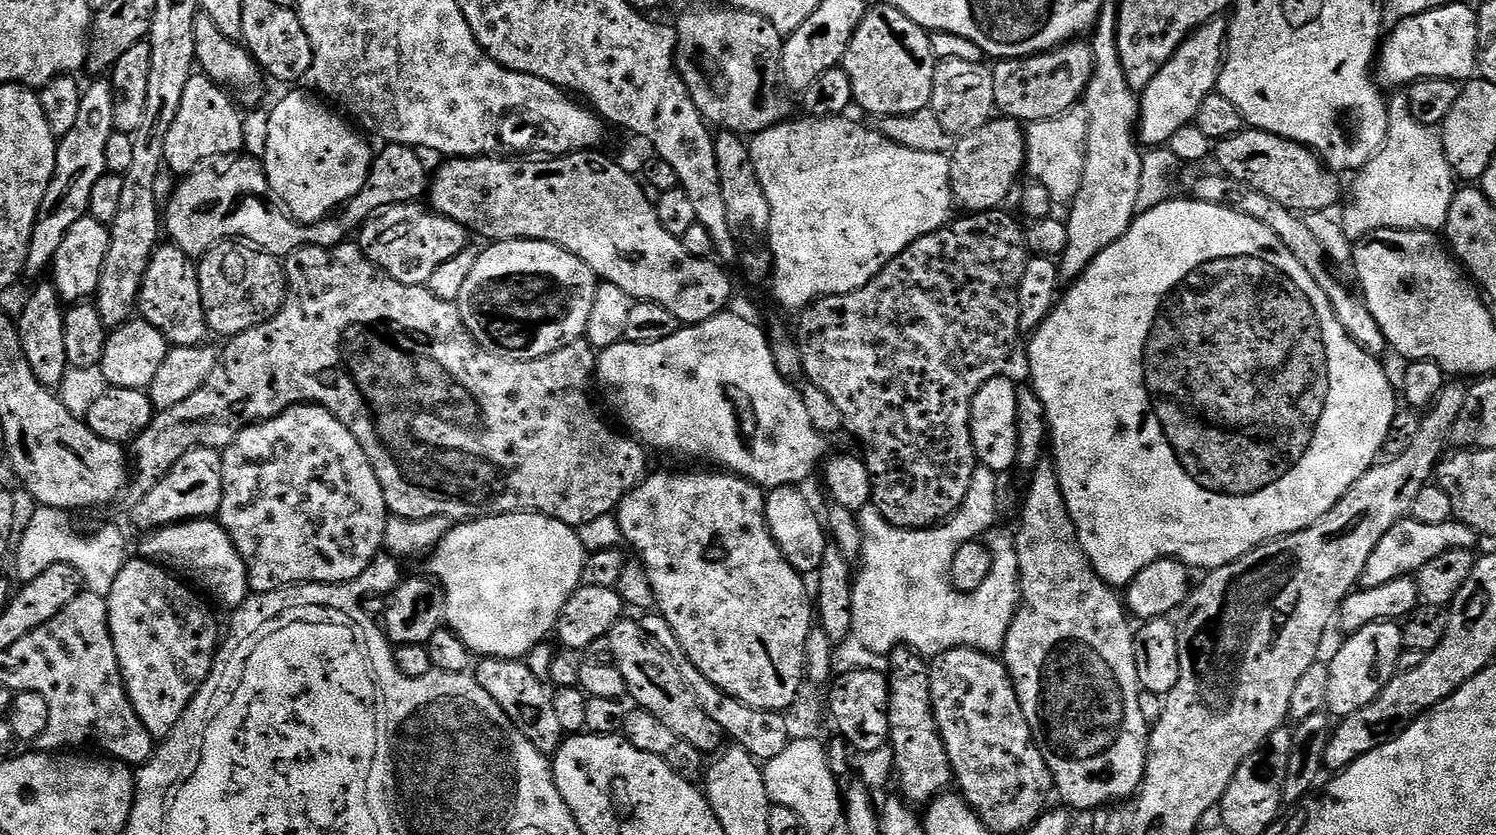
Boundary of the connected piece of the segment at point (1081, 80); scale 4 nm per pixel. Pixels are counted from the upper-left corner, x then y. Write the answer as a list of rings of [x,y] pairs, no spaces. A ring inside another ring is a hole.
[[[1061,46],[1020,60],[999,61],[998,66],[992,68],[997,113],[1009,120],[1031,122],[1054,118],[1081,103],[1092,77],[1092,50],[1088,46],[1072,47],[1076,46]]]

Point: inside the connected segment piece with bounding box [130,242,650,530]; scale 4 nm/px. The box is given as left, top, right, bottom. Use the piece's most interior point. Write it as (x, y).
(452, 429)

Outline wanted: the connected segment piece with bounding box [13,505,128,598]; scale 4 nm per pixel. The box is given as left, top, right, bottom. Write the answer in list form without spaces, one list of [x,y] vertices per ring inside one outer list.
[[[44,505],[36,508],[26,533],[19,540],[13,553],[19,583],[33,581],[50,566],[70,565],[78,570],[81,583],[88,592],[106,598],[128,559],[126,538],[116,526],[104,526],[92,534],[80,534],[74,530],[68,516],[69,513],[63,509]]]

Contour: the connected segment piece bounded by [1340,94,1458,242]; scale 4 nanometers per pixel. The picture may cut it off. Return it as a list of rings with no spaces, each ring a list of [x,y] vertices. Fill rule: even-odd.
[[[1396,94],[1400,96],[1391,97],[1388,100],[1388,129],[1386,130],[1386,138],[1384,139],[1384,144],[1376,153],[1374,158],[1370,158],[1365,162],[1365,164],[1359,168],[1355,173],[1354,179],[1356,181],[1352,184],[1352,201],[1348,205],[1345,203],[1344,217],[1340,220],[1340,228],[1344,231],[1344,236],[1349,242],[1355,242],[1362,239],[1364,235],[1370,234],[1372,231],[1386,230],[1387,228],[1396,229],[1398,231],[1426,231],[1426,232],[1436,232],[1437,230],[1443,229],[1446,218],[1450,214],[1450,202],[1456,197],[1458,191],[1458,180],[1457,177],[1453,175],[1453,170],[1450,163],[1447,161],[1447,154],[1443,150],[1443,142],[1441,137],[1437,135],[1433,129],[1422,126],[1422,122],[1418,122],[1414,118],[1414,114],[1410,114],[1410,106],[1408,105],[1407,95]]]

